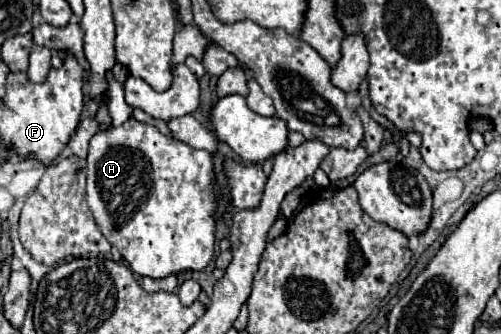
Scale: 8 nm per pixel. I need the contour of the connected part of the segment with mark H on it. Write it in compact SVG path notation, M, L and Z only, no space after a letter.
M133 117L121 127L99 131L89 141L87 155L87 201L105 239L121 253L133 273L163 279L171 273L203 271L215 257L215 225L219 189L215 187L213 159L207 151L193 149L173 137L143 125Z

